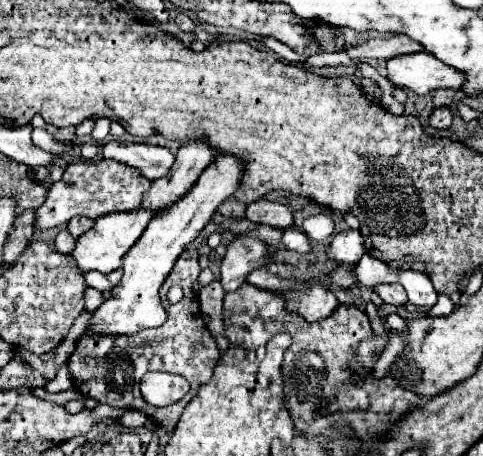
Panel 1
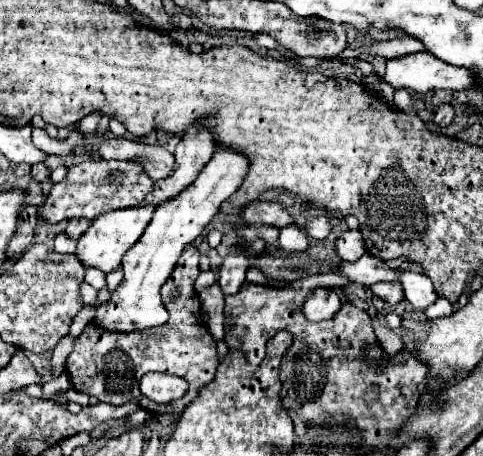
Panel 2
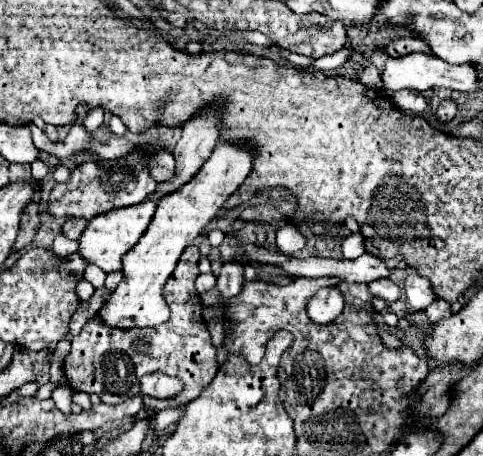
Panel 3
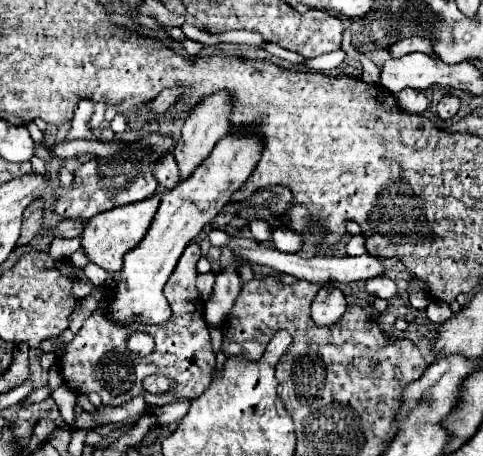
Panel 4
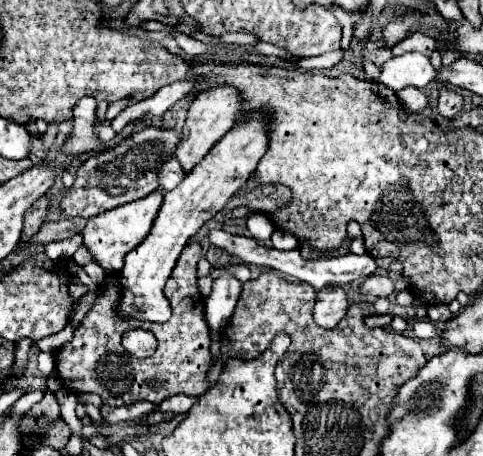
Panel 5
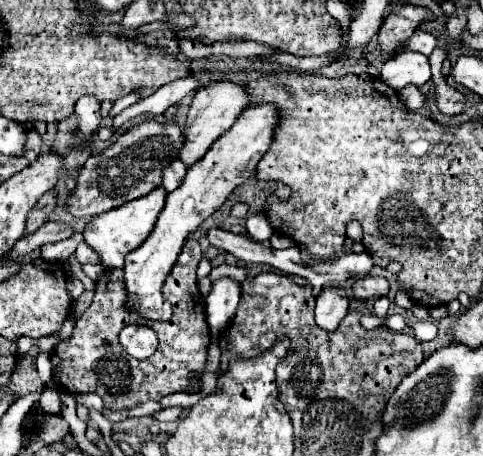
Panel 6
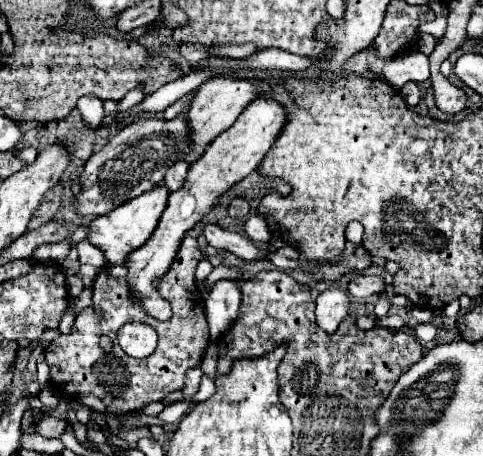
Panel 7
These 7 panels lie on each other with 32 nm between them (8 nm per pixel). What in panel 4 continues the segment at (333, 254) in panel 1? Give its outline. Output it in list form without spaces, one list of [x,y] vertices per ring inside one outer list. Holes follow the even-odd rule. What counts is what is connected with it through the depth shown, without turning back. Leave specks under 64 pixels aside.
[[[362,234],[352,236],[348,240],[348,244],[346,244],[346,254],[348,256],[362,256],[364,252],[366,252],[366,248],[364,248],[364,236]]]

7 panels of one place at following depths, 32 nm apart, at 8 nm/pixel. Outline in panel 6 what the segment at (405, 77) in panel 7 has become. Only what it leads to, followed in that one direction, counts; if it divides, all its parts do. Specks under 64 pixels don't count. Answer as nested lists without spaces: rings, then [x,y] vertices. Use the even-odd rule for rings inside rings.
[[[420,52],[396,54],[384,62],[380,71],[380,78],[396,90],[402,90],[406,84],[422,86],[430,80],[430,76],[428,58]]]

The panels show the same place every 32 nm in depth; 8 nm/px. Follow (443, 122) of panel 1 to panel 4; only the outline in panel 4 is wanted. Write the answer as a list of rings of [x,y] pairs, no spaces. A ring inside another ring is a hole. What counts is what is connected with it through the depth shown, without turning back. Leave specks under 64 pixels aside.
[[[444,94],[442,100],[438,102],[438,116],[444,120],[450,120],[458,110],[460,110],[460,98],[454,94]]]

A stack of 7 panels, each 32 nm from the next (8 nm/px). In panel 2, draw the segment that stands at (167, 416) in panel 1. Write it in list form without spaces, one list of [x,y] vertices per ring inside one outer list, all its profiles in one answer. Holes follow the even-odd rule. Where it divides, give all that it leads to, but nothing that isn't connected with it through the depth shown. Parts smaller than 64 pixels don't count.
[[[188,246],[182,256],[180,264],[176,264],[172,276],[166,280],[162,288],[164,304],[168,306],[170,320],[164,326],[158,326],[158,332],[150,330],[138,330],[138,332],[108,332],[100,328],[96,322],[90,322],[84,332],[74,338],[74,350],[66,360],[66,374],[72,382],[72,388],[78,392],[84,392],[88,396],[96,396],[100,402],[120,406],[128,400],[138,400],[144,410],[150,412],[172,413],[175,420],[182,414],[182,408],[198,396],[198,392],[212,382],[216,368],[218,368],[218,356],[216,356],[216,344],[208,332],[208,328],[202,322],[202,306],[200,298],[194,290],[194,280],[198,278],[198,258],[200,252],[196,246]],[[172,290],[180,290],[176,298],[172,298]],[[146,372],[166,372],[180,376],[188,382],[188,390],[182,398],[174,400],[174,404],[156,404],[140,394],[140,378]]]

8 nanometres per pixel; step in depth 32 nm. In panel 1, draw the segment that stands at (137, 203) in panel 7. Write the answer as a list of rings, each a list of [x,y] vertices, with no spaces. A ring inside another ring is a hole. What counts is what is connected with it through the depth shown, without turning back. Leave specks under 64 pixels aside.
[[[146,208],[128,210],[128,212],[112,212],[112,214],[96,218],[94,226],[76,242],[76,248],[72,252],[72,256],[76,258],[76,264],[80,266],[82,272],[98,270],[102,274],[108,274],[112,270],[118,270],[122,266],[122,256],[136,244],[136,240],[142,236],[150,220],[152,220],[152,212]]]

